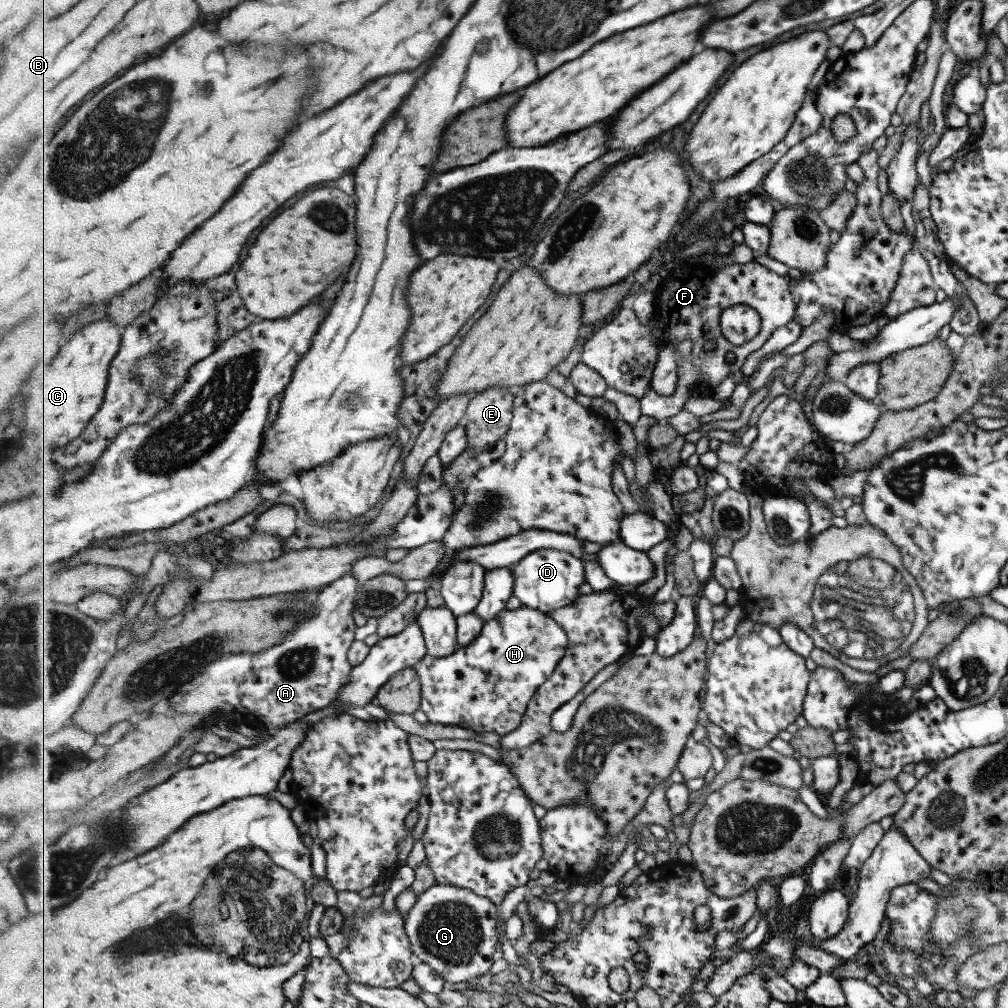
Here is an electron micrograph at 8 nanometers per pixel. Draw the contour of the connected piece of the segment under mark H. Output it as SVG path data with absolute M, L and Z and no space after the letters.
M526 606L518 610L503 610L486 623L484 632L472 644L458 648L447 657L429 655L415 666L422 675L425 695L421 709L434 723L458 725L478 732L513 733L525 720L533 698L557 672L569 648L569 632L552 614Z

